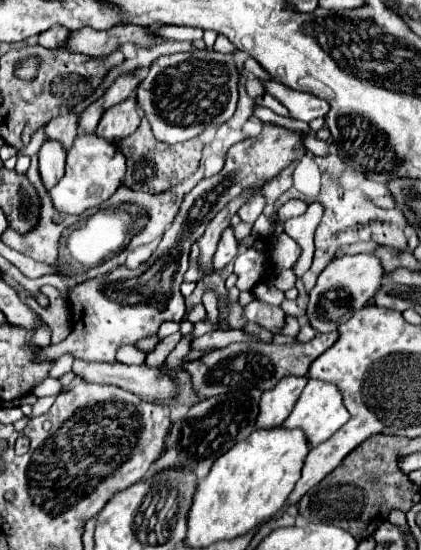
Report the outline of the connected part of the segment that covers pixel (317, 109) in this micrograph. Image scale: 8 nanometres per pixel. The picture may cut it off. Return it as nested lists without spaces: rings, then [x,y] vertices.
[[[265,79],[261,83],[263,83],[265,93],[271,93],[275,99],[279,99],[289,109],[289,115],[293,119],[309,123],[315,117],[323,117],[329,111],[329,105],[323,99],[315,97],[315,95],[287,89],[287,87],[283,87],[281,83],[277,83],[273,79]]]

